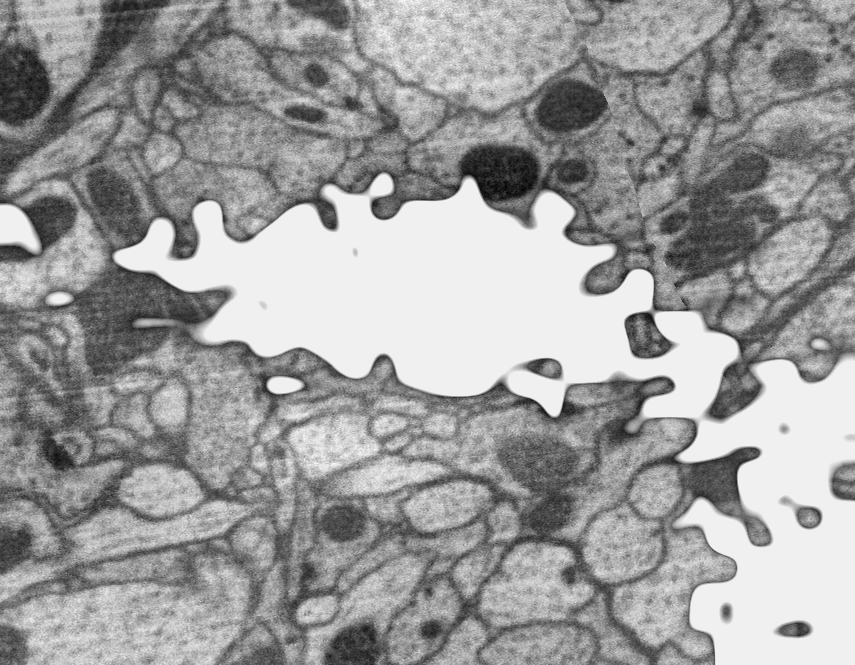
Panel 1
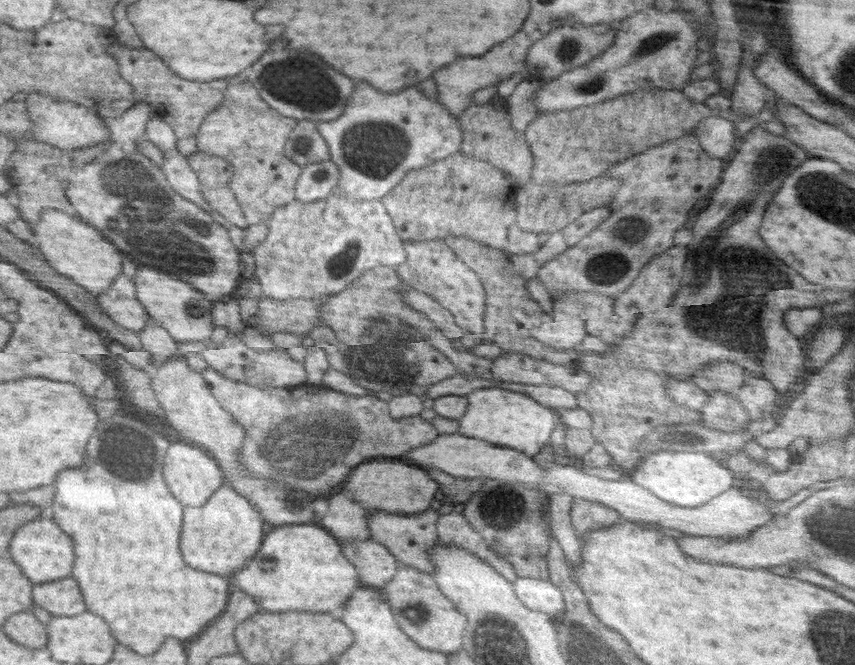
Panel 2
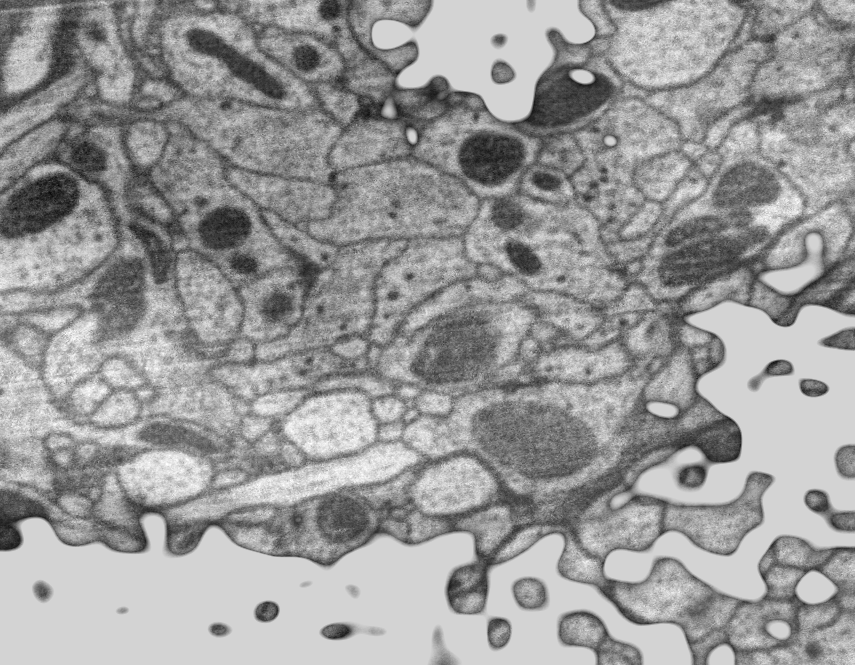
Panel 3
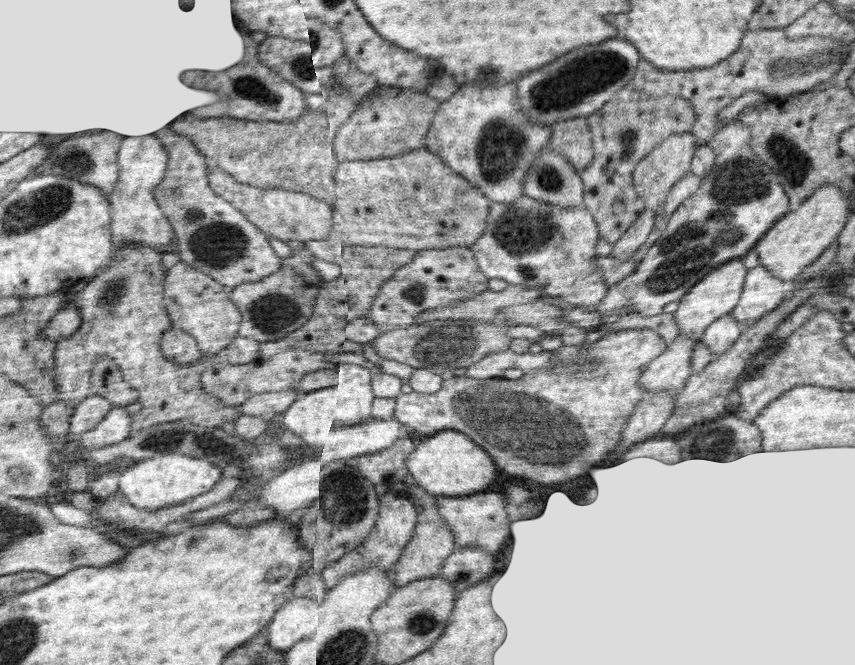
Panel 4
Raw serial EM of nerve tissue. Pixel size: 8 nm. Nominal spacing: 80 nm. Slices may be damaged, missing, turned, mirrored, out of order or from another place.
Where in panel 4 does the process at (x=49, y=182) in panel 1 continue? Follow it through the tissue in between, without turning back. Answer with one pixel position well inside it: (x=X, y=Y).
(x=49, y=232)

